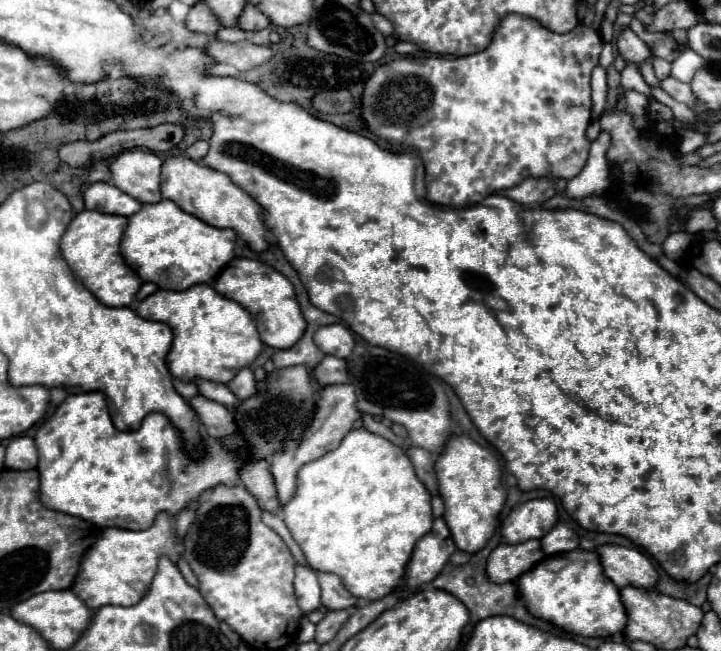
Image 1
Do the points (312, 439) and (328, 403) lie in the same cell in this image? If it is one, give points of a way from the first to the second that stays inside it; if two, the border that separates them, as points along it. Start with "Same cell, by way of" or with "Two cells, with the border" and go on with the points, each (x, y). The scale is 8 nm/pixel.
Same cell, by way of (320, 421)

